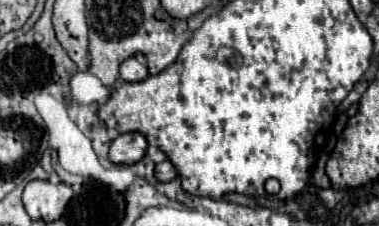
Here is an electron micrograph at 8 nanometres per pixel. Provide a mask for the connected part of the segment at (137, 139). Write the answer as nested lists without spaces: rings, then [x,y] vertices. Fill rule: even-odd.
[[[140,132],[120,134],[110,146],[110,160],[114,164],[134,164],[144,158],[146,148],[148,142]]]

